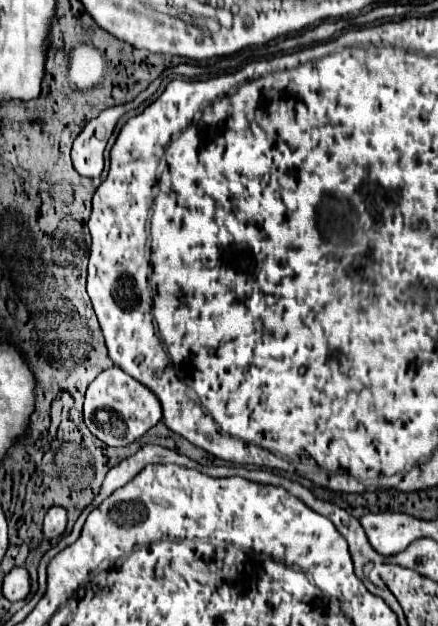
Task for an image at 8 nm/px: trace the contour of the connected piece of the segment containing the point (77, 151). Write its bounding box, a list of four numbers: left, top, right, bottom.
[72,76,163,177]

